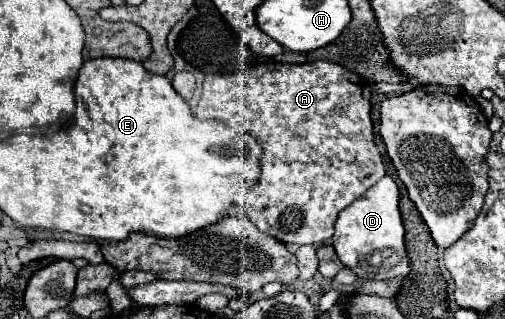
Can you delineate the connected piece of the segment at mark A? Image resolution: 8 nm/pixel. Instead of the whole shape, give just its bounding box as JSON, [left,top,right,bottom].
[194,61,384,245]

